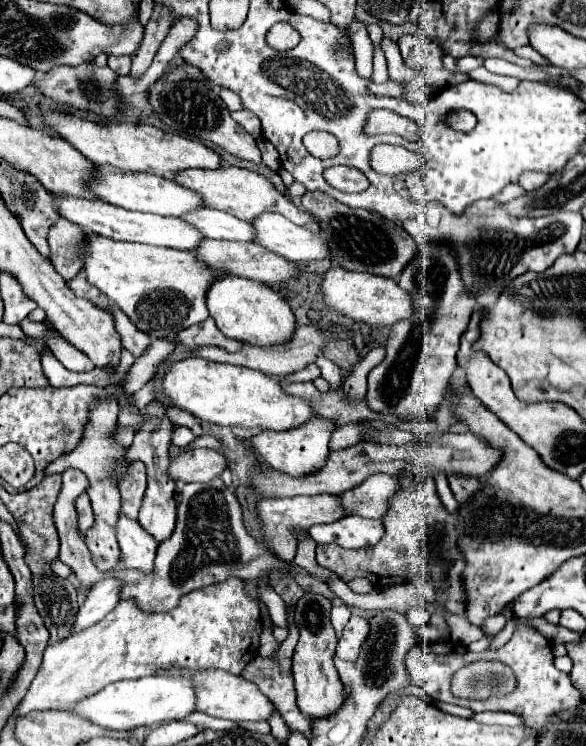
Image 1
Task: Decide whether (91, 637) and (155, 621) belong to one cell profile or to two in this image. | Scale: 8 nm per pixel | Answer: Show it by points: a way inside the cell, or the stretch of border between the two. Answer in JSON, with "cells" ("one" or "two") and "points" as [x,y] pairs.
{"cells":"one","points":[[123,624]]}

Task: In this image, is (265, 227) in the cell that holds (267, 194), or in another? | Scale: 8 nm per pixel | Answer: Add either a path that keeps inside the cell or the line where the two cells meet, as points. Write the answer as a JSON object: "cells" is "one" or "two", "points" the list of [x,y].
{"cells":"two","points":[[249,221],[255,220],[264,212],[273,212],[285,216],[290,222],[298,226],[312,227]]}

